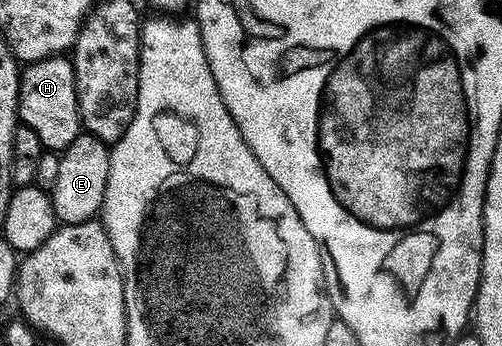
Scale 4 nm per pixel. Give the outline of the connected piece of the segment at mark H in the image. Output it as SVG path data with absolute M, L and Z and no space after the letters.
M69 55L49 56L35 64L25 65L18 77L18 118L40 137L43 149L61 153L83 131L78 113L78 91L74 61Z

